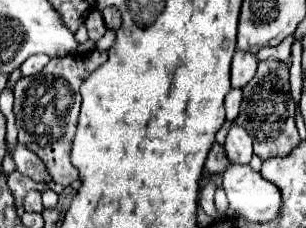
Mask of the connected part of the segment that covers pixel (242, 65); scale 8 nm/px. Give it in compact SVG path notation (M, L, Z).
M236 52L232 58L232 88L246 86L256 72L258 58L248 52Z

